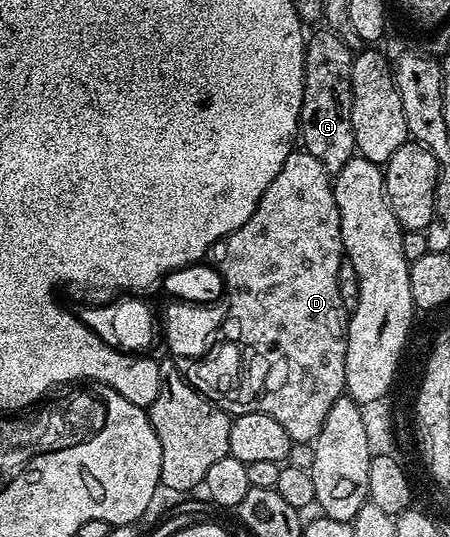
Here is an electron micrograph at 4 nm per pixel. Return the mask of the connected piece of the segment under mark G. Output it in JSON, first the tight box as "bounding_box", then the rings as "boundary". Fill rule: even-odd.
{"bounding_box":[299,29,355,173],"boundary":[[[320,29],[308,36],[305,44],[305,88],[303,89],[303,101],[301,102],[301,122],[299,124],[299,139],[304,150],[311,153],[321,162],[331,173],[343,169],[347,161],[355,155],[355,137],[351,129],[351,69],[353,68],[354,48],[349,48],[350,44],[336,35],[334,31]]]}

